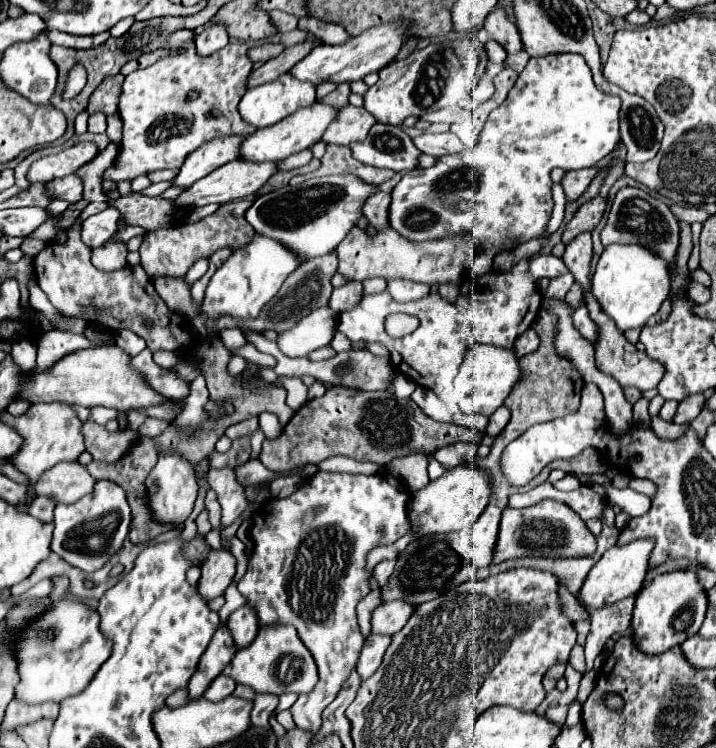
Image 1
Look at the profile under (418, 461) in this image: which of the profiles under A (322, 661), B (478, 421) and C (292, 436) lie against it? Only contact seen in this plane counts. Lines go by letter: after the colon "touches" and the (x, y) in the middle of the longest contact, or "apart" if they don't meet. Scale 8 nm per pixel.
A: touches (399, 480)
B: apart
C: touches (408, 454)

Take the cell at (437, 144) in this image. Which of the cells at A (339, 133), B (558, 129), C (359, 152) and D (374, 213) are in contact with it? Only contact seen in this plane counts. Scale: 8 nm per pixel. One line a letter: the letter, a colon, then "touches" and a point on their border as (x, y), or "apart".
A: apart
B: touches (448, 154)
C: touches (416, 147)
D: apart

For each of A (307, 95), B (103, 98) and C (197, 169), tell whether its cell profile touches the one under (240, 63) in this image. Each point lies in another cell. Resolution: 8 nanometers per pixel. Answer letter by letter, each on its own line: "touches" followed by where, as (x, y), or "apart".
A: touches (240, 113)
B: touches (120, 95)
C: touches (209, 142)

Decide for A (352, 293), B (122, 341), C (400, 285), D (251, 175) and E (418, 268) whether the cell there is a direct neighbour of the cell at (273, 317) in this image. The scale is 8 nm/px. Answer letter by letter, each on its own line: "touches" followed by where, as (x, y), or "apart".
A: touches (330, 296)
B: apart
C: apart
D: apart
E: touches (337, 259)

